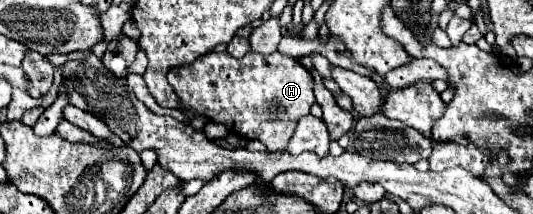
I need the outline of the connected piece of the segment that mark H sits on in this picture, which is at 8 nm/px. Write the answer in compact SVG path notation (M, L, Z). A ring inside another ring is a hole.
M206 53L198 57L190 65L180 65L168 71L168 83L174 87L174 93L178 95L182 103L182 113L186 119L192 115L202 115L208 121L222 123L226 129L236 131L238 135L246 135L246 139L258 139L266 145L268 151L284 149L294 133L294 127L298 125L298 119L310 113L314 97L314 79L310 71L298 63L298 59L292 59L282 53L272 55L260 55L260 53L246 53L242 59L234 59L228 53Z

